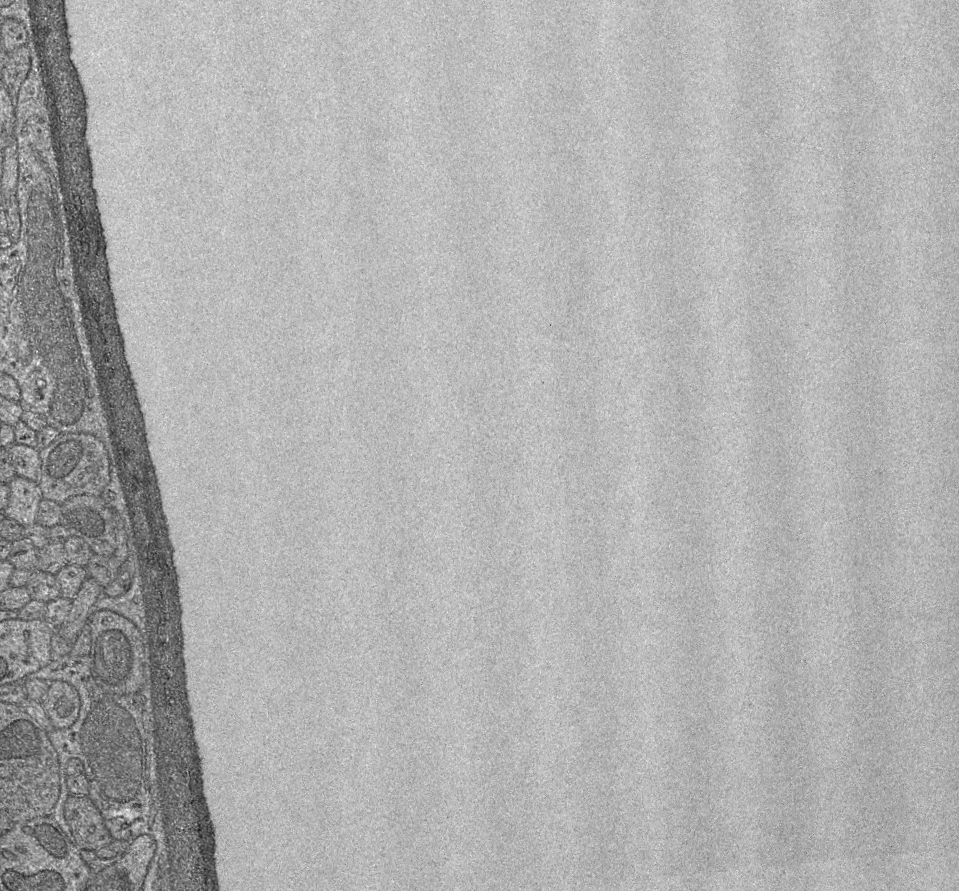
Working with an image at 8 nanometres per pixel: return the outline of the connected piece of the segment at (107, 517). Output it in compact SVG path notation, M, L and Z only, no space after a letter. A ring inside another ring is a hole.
M81 494L60 504L60 524L82 538L92 553L109 557L116 548L114 512L100 496Z

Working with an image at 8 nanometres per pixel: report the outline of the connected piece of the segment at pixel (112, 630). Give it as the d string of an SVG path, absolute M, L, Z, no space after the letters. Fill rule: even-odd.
M110 610L93 612L89 619L90 659L93 678L111 694L128 695L137 692L143 683L148 643L143 644L138 628L125 617Z

